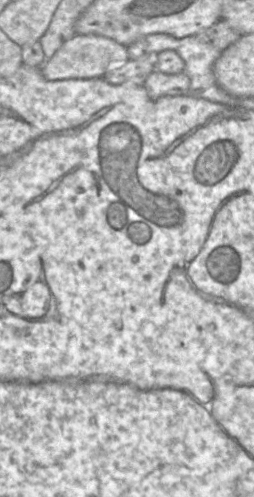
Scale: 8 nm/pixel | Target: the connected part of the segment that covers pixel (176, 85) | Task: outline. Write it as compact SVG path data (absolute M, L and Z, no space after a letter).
M154 70L145 80L144 89L148 96L157 100L165 96L186 95L190 86L190 79L185 72L165 74Z

